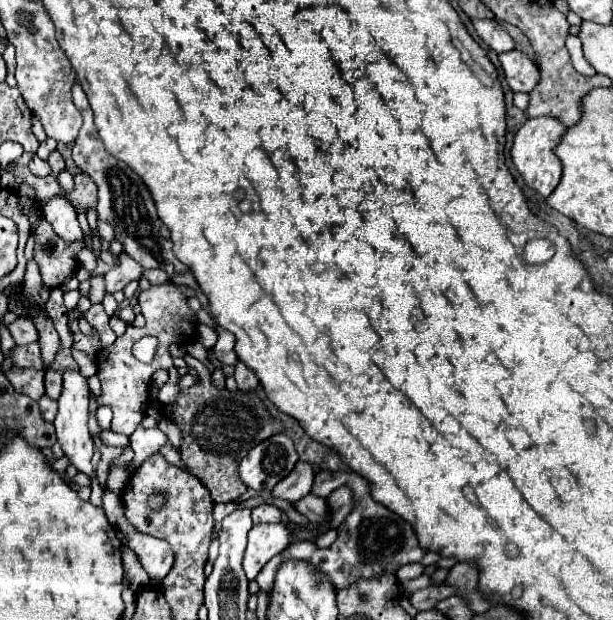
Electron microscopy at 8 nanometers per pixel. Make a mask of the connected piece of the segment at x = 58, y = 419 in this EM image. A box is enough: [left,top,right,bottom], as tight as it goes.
[55,368,95,476]

